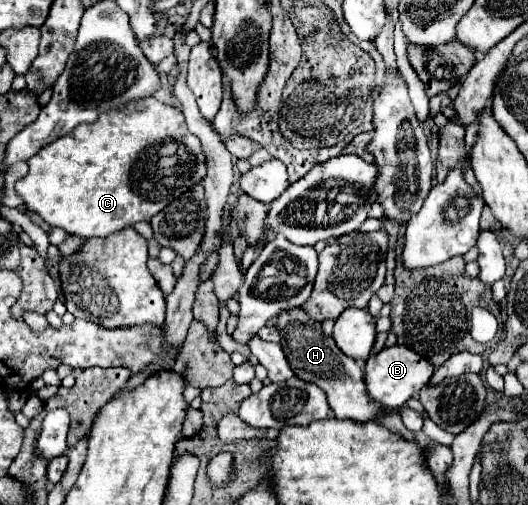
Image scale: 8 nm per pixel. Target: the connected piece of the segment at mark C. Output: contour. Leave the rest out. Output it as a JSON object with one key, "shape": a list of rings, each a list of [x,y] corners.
{"shape":[[[154,97],[128,105],[122,111],[102,113],[98,121],[78,125],[70,135],[42,147],[28,159],[30,171],[16,181],[16,193],[24,199],[24,209],[40,215],[50,227],[60,227],[82,239],[102,237],[130,227],[138,221],[150,221],[172,199],[180,197],[206,175],[204,153],[196,135],[188,133],[184,115]]]}

